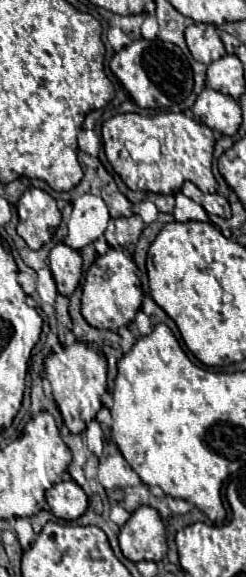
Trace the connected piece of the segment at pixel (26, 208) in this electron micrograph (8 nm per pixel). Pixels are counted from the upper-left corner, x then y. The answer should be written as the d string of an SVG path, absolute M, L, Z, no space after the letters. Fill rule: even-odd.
M27 189L17 203L17 213L17 233L35 251L49 243L61 225L55 199L41 189Z

